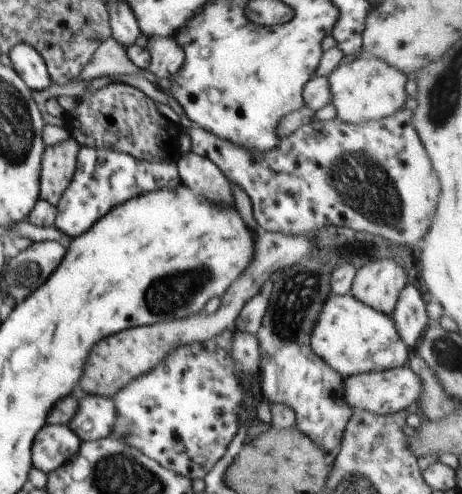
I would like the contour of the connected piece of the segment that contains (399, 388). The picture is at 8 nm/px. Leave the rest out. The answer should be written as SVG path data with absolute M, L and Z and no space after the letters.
M404 367L351 375L344 379L345 402L353 410L366 410L378 415L414 410L423 392L420 376Z

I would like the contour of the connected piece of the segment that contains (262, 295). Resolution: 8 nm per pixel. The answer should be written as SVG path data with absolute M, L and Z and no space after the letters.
M269 279L263 285L259 294L256 294L256 297L253 297L242 308L240 315L235 321L236 330L257 335L260 326L262 326L262 320L268 307L268 300L270 300L270 292L273 285L272 279Z

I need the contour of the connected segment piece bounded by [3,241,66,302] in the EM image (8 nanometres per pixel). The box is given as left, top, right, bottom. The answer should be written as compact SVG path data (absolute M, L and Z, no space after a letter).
M34 241L27 250L14 256L4 267L3 280L16 302L22 302L30 292L46 282L60 265L66 248L53 241Z

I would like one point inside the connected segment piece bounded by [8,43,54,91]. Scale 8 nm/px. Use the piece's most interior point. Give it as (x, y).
(26, 61)

